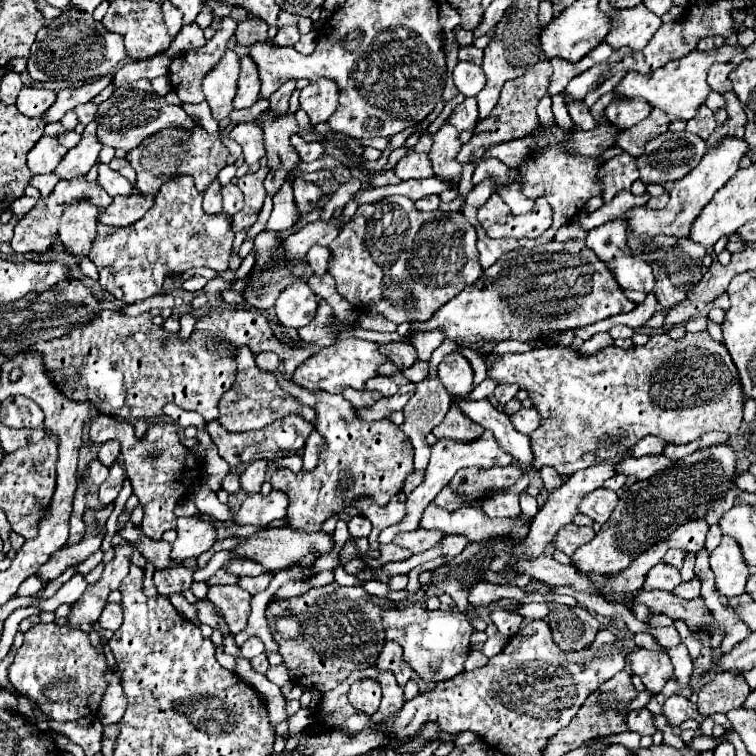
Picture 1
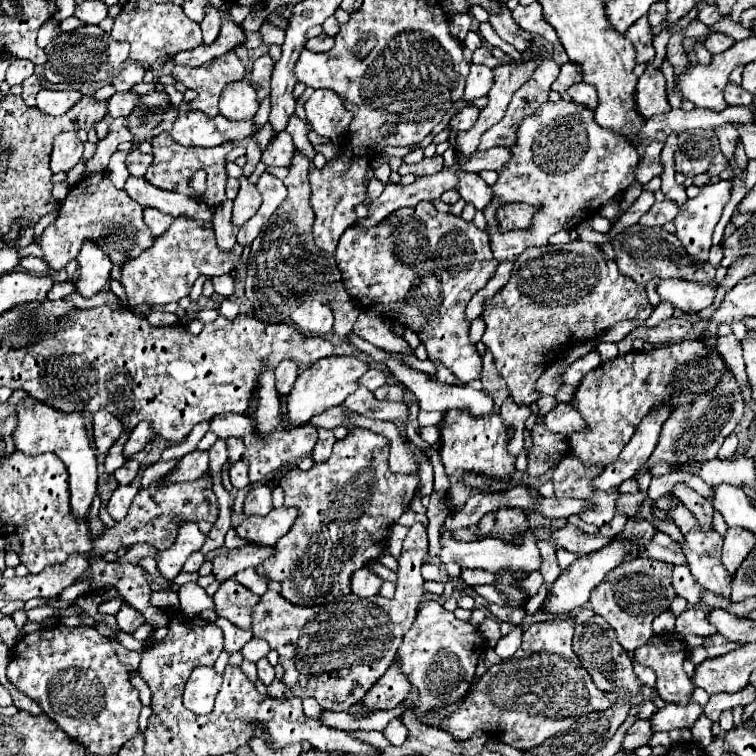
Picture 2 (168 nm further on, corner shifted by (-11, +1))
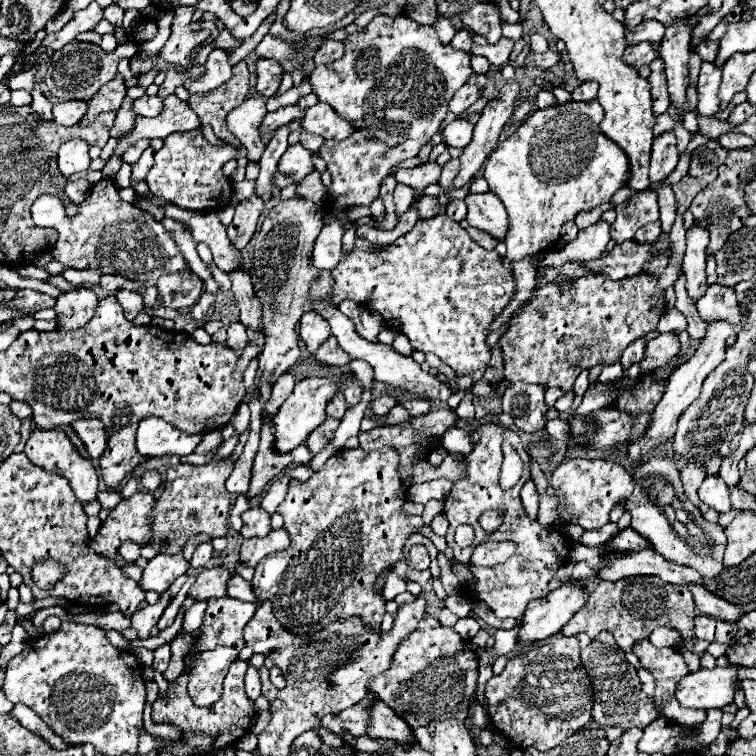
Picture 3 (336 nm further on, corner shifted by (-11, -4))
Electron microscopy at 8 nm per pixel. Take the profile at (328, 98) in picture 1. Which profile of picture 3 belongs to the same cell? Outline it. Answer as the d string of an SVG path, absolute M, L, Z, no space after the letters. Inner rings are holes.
M327 103L309 107L301 119L305 131L321 135L323 139L347 139L353 133L353 125L341 119Z

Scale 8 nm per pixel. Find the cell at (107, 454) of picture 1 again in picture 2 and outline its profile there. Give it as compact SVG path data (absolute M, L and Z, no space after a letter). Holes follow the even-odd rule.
M141 422L139 426L135 426L135 430L133 430L133 434L131 434L131 438L127 440L125 450L123 450L125 458L131 458L133 454L141 452L141 450L145 448L145 444L151 442L151 440L155 440L157 436L159 436L159 434L151 428L149 422Z

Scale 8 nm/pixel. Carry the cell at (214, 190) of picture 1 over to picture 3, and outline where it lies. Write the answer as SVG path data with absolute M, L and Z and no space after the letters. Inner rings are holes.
M237 267L237 269L229 271L229 279L231 279L231 285L233 285L231 291L235 295L239 309L241 309L241 323L261 331L261 325L259 325L261 309L259 309L259 301L255 299L249 275L243 271L243 267Z

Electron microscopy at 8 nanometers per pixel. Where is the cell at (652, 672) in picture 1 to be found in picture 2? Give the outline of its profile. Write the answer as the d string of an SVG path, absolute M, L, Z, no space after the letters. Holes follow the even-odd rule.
M669 640L661 646L643 644L635 650L635 660L649 666L657 674L657 690L665 702L689 704L693 694L693 682L683 672L683 662L687 658L681 640Z

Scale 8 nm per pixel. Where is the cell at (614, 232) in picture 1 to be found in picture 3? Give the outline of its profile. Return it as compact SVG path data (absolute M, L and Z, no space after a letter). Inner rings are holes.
M713 283L713 285L709 285L709 287L707 287L705 295L703 295L703 297L699 297L699 299L695 301L695 307L697 307L697 311L699 311L699 315L701 315L701 319L703 319L703 321L715 321L715 319L739 321L739 311L735 309L735 305L737 305L737 303L739 303L739 301L737 301L735 291L733 291L731 287L725 287L725 285Z

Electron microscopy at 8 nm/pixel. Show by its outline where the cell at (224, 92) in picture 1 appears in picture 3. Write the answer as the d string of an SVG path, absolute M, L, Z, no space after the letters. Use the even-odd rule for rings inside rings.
M255 95L255 97L247 97L241 105L237 105L227 115L227 127L243 143L243 147L247 147L249 161L259 161L265 149L265 143L261 141L259 131L257 131L265 113L267 113L265 99Z

